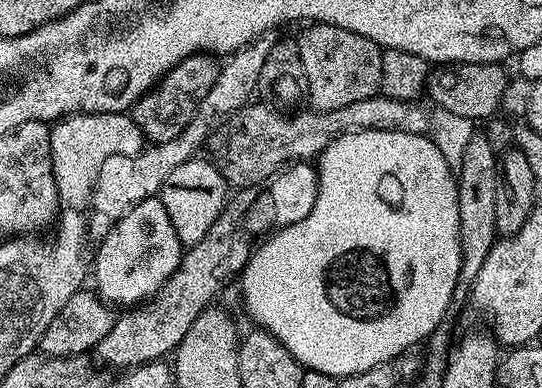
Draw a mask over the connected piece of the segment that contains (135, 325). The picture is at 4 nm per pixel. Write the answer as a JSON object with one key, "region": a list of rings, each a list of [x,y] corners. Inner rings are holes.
{"region":[[[294,162],[280,170],[248,207],[243,222],[233,203],[228,204],[219,219],[199,243],[190,246],[154,300],[155,307],[149,316],[137,309],[127,309],[118,314],[107,333],[96,345],[94,354],[107,365],[118,369],[137,368],[149,361],[160,360],[172,354],[188,328],[202,311],[212,306],[223,288],[244,269],[253,250],[253,242],[247,233],[270,232],[278,228],[289,228],[310,214],[318,197],[317,170],[308,162]],[[247,231],[247,232],[246,232]],[[214,299],[214,301],[212,301]]]}

